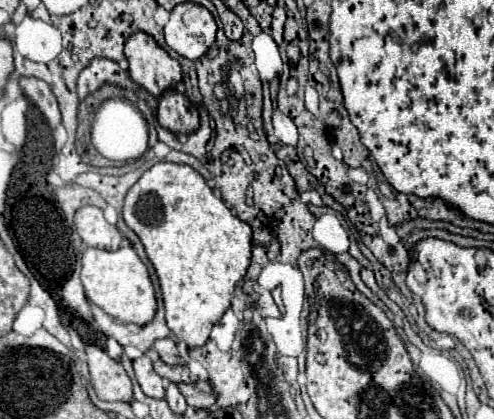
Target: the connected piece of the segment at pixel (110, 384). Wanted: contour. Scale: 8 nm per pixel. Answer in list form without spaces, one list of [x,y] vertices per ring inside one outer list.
[[[85,344],[91,384],[99,396],[99,400],[123,400],[129,402],[133,398],[131,380],[121,362],[107,356],[103,348],[97,344]]]

